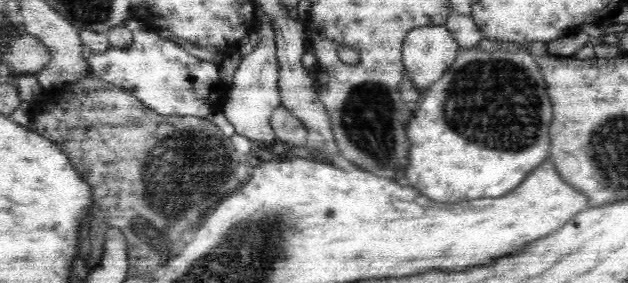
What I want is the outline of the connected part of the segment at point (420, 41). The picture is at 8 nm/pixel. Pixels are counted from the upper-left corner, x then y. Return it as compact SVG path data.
M446 25L425 26L414 28L406 35L401 59L406 69L406 76L412 80L414 87L422 93L423 97L432 87L432 83L439 81L444 76L459 52L460 47Z

